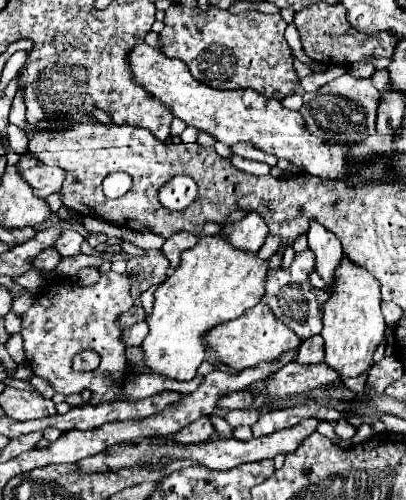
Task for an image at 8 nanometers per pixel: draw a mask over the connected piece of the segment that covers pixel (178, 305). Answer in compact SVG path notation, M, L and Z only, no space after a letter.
M221 234L203 236L197 240L193 248L183 250L181 264L175 270L171 270L169 278L155 290L155 308L153 308L153 314L147 318L149 334L141 346L145 354L145 364L153 372L165 374L167 378L193 380L199 364L205 358L205 350L207 350L203 342L205 332L209 332L217 324L239 318L245 310L259 304L261 296L265 294L263 286L265 286L267 268L269 268L267 260L261 260L257 254L237 250L229 240L221 238Z

